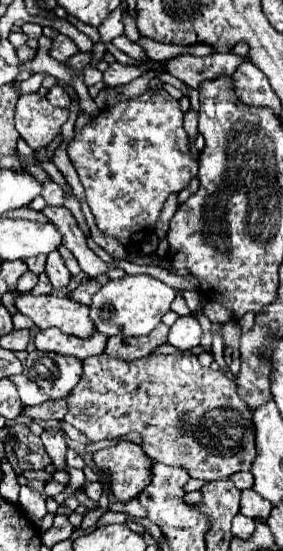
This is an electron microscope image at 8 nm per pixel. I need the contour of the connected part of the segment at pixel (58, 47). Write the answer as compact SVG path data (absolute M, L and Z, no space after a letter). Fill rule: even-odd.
M58 34L52 40L52 48L50 48L50 56L56 58L58 62L66 62L70 56L74 56L78 52L78 46L64 34Z

